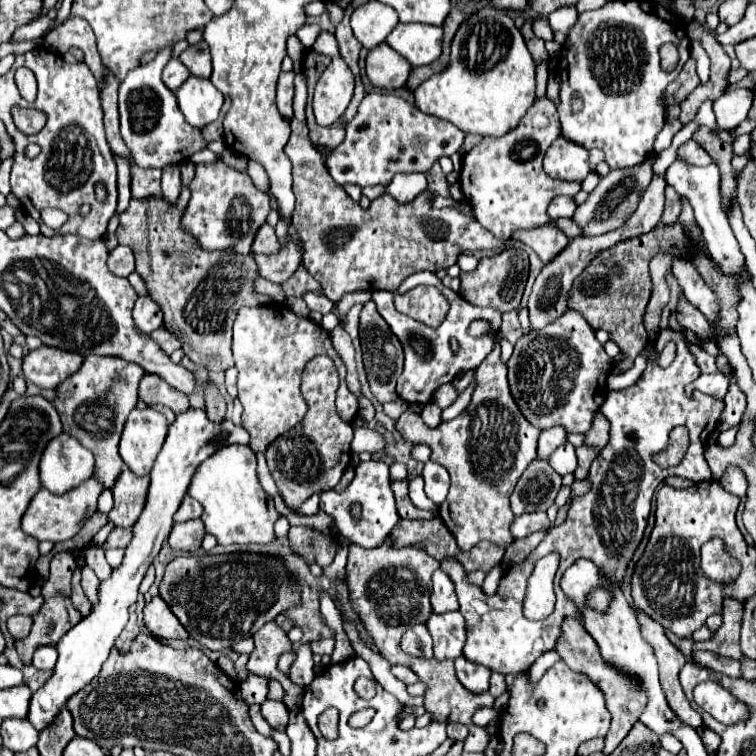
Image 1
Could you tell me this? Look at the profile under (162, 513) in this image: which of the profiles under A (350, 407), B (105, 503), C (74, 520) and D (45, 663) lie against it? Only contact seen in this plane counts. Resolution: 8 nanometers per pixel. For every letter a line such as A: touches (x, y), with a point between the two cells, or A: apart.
A: touches (247, 432)
B: apart
C: apart
D: touches (56, 658)

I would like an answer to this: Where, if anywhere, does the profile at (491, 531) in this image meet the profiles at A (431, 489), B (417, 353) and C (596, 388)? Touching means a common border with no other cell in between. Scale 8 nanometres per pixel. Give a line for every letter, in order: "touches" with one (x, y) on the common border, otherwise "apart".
A: touches (449, 478)
B: touches (488, 353)
C: touches (515, 401)

